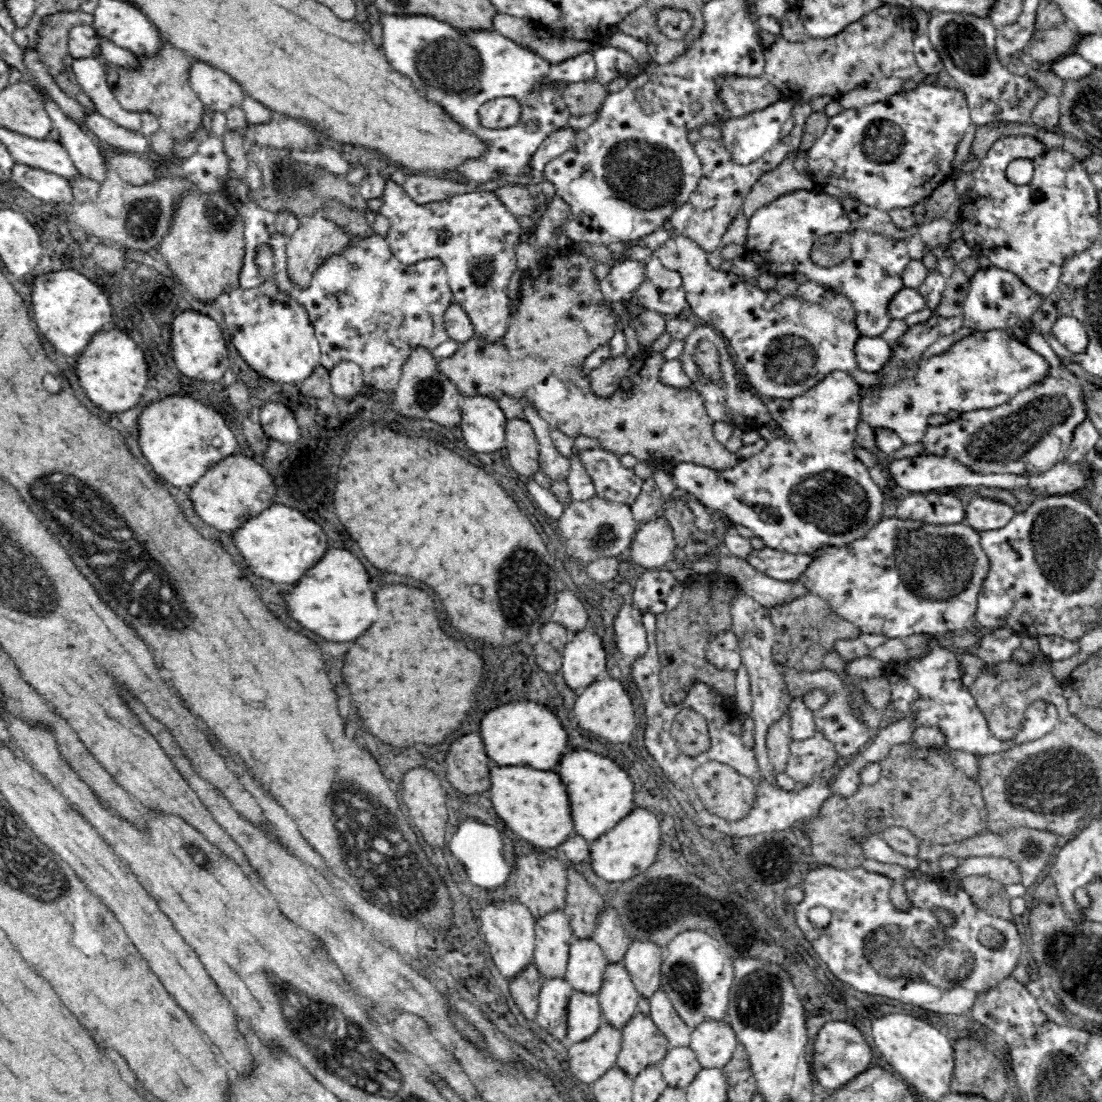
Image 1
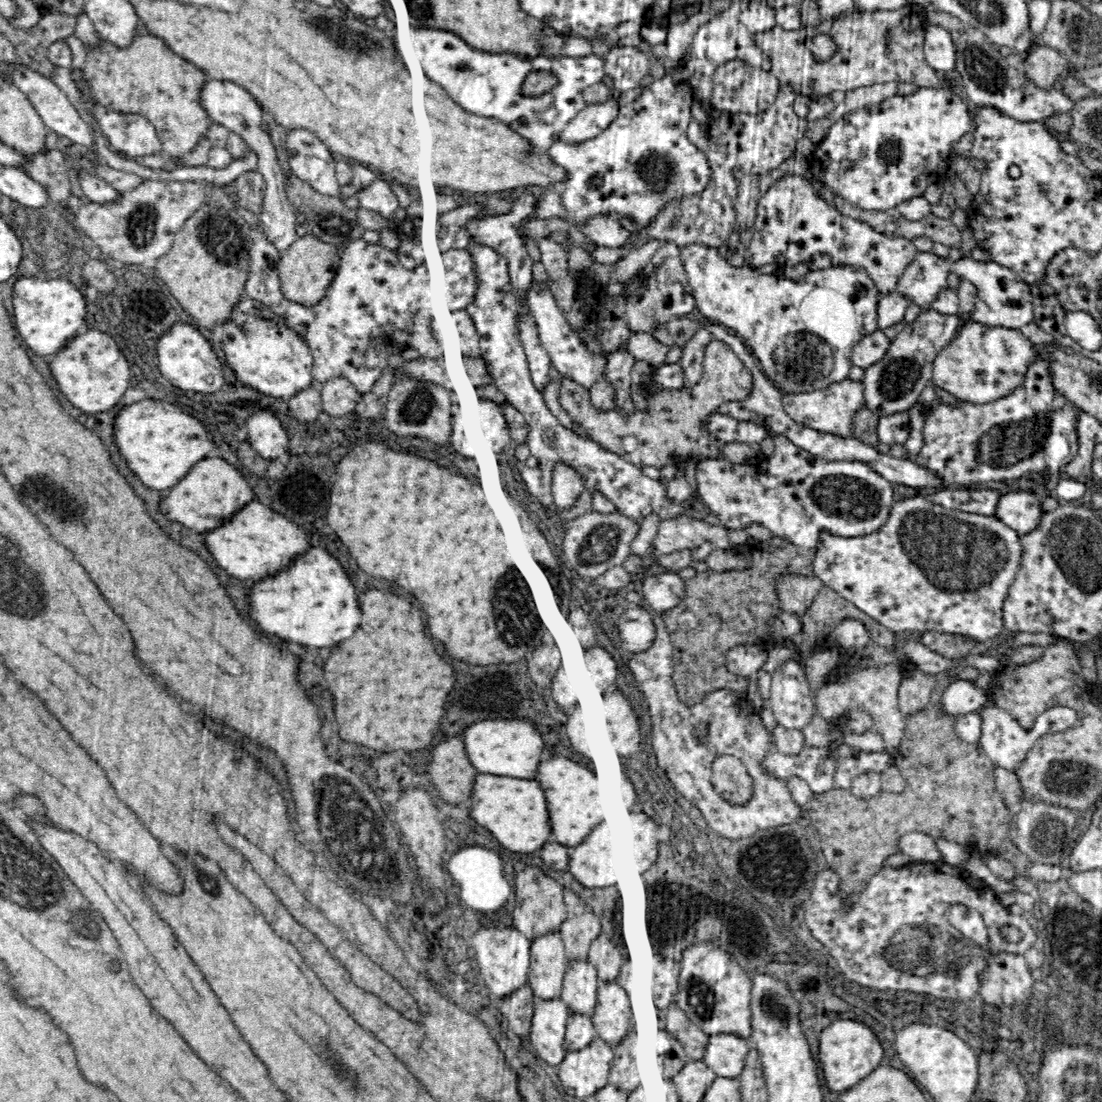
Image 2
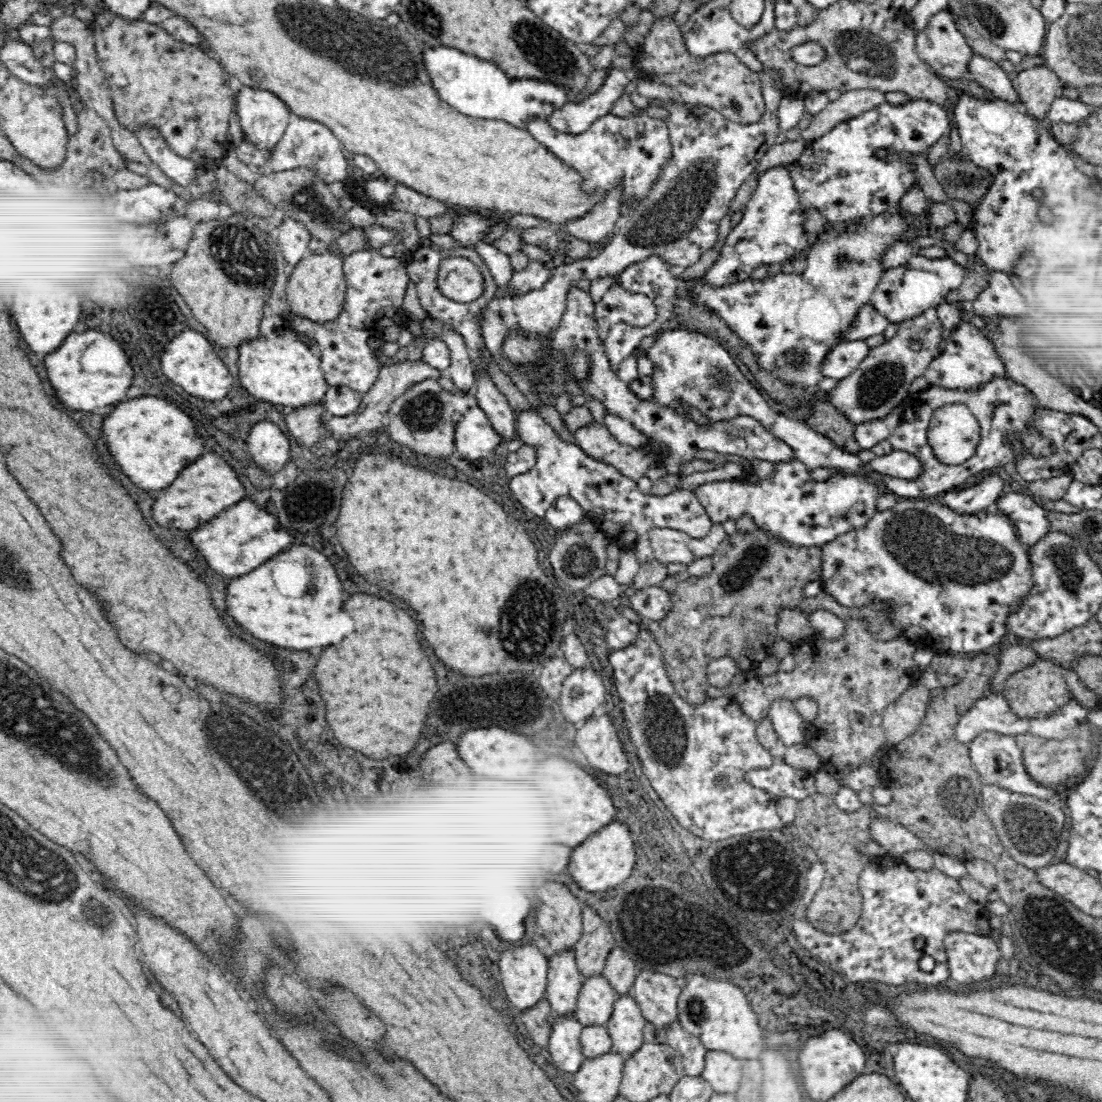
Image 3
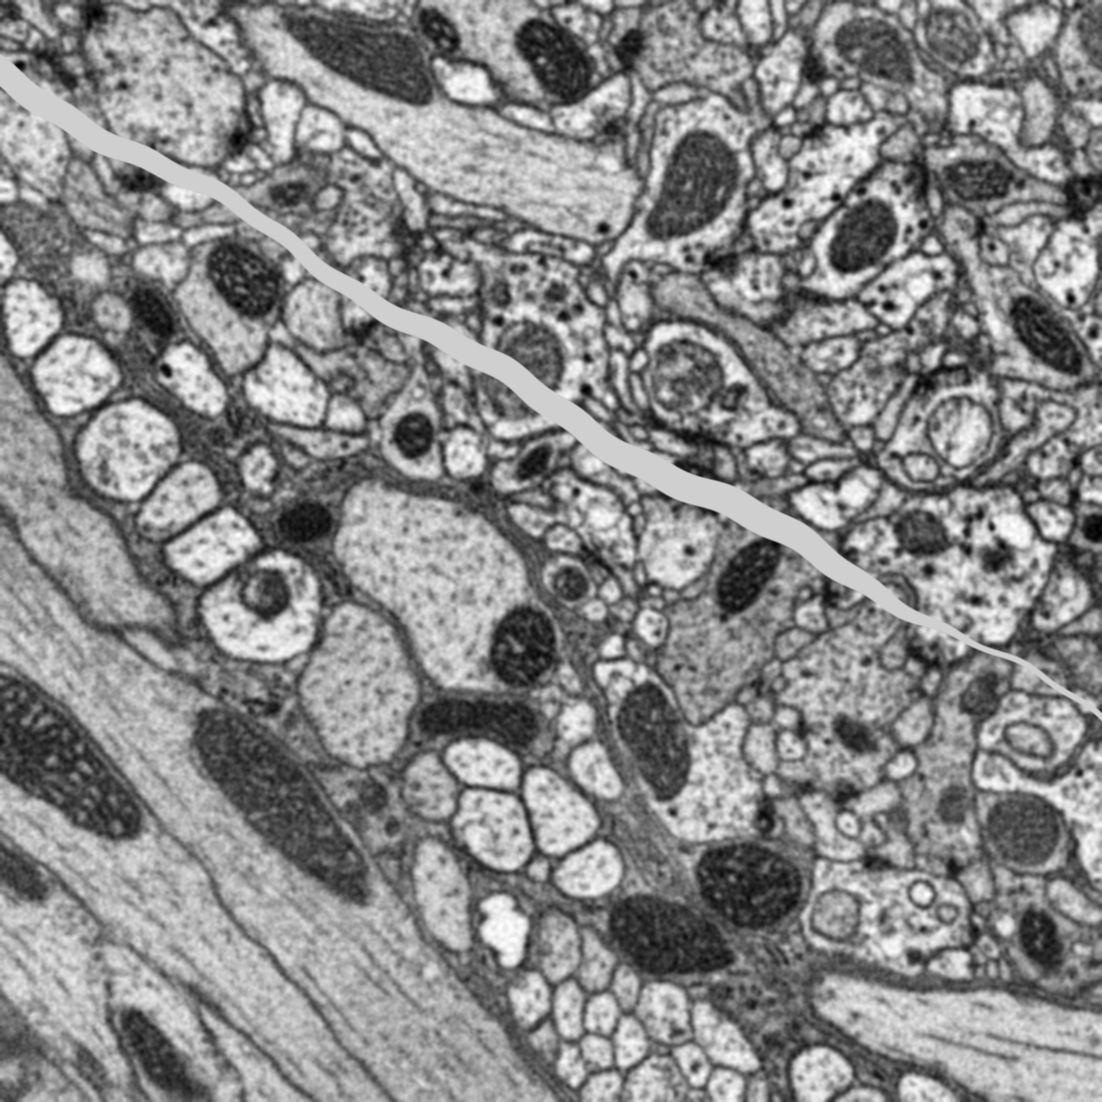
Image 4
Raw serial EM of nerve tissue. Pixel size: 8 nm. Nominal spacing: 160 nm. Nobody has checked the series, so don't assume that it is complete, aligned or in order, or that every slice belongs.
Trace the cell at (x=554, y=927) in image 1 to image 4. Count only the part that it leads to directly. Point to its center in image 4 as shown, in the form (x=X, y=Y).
(x=568, y=1010)

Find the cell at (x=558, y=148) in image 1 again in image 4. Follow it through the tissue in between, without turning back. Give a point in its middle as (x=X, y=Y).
(x=587, y=120)

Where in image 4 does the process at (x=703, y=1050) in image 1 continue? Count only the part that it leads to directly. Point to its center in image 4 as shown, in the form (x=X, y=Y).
(x=728, y=1090)

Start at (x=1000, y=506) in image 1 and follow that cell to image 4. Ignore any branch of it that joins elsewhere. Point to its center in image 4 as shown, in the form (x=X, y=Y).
(x=1055, y=523)

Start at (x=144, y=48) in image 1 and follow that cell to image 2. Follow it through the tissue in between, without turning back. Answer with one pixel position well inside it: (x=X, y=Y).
(x=115, y=19)

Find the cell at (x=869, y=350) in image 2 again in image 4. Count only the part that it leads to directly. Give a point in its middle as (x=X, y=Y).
(x=833, y=355)

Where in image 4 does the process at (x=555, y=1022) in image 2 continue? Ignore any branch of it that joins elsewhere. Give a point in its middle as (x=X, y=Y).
(x=569, y=1066)

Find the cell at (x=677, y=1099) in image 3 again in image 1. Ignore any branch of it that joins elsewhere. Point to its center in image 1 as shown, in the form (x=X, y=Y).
(x=680, y=1068)

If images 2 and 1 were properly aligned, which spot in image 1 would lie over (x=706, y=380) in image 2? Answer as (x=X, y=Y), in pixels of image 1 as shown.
(x=694, y=383)

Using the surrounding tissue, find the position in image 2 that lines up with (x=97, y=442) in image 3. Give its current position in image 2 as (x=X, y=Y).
(x=88, y=444)

